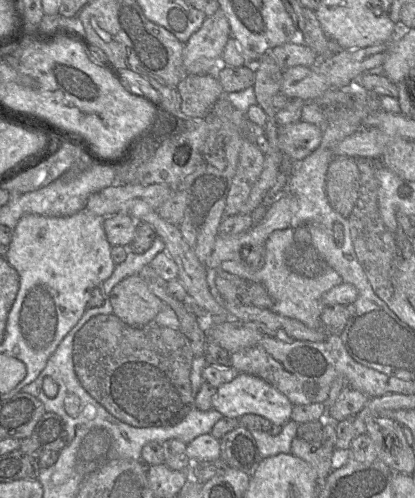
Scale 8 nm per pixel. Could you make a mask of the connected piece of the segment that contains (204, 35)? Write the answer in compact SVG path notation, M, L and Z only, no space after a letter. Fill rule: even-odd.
M221 9L215 14L206 16L200 29L196 31L183 49L183 68L187 75L206 75L215 72L220 64L220 57L228 39L231 36L227 17Z

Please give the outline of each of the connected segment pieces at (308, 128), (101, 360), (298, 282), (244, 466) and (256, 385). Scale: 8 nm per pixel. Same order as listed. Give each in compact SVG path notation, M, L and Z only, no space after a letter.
M300 120L279 126L278 146L289 161L301 161L312 154L321 144L323 127Z
M114 314L92 317L74 336L72 345L73 368L83 389L116 419L136 428L175 426L196 408L190 379L193 359L181 331L155 324L131 327Z
M291 227L274 231L265 243L265 263L259 271L249 271L240 263L232 260L221 264L220 269L241 278L261 283L274 300L272 311L280 315L300 321L308 328L321 329L320 315L324 308L321 297L333 287L343 283L340 275L332 268L324 269L323 273L314 278L306 278L291 272L284 263L285 250L294 243Z
M239 426L220 439L221 459L229 466L251 477L262 460L255 438Z
M239 373L231 382L217 388L212 399L213 408L223 416L237 418L256 414L269 420L273 425L284 426L291 419L293 404L279 390L264 379L245 373Z

